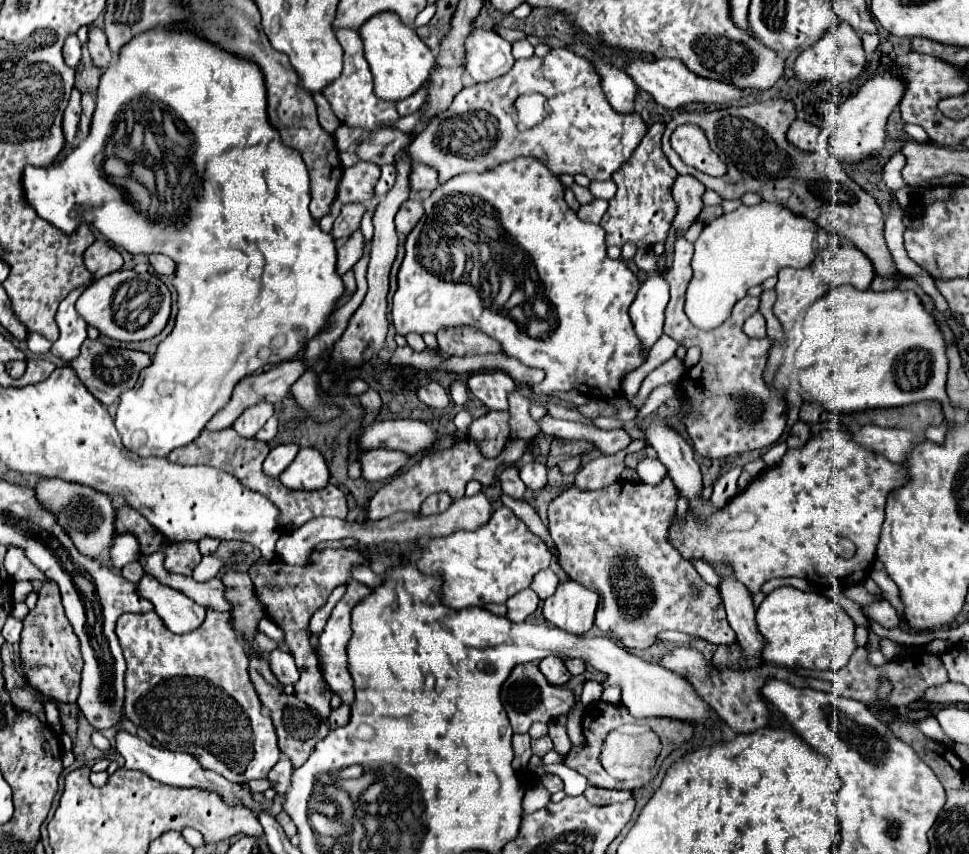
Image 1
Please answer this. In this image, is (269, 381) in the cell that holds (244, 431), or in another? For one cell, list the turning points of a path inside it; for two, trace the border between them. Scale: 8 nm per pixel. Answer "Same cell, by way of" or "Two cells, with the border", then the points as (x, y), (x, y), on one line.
Two cells, with the border (232, 428), (233, 423), (241, 416), (241, 413), (244, 413), (249, 407), (252, 407), (253, 405), (257, 405), (257, 403), (262, 402), (274, 404)

